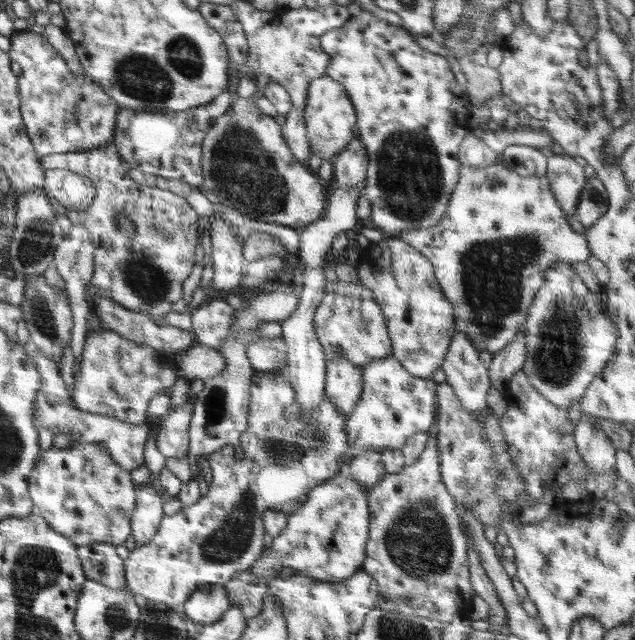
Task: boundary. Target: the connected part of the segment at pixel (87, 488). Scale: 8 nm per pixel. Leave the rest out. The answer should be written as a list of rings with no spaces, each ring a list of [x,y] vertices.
[[[96,442],[72,445],[68,449],[52,447],[41,452],[28,480],[28,491],[34,504],[33,512],[42,516],[53,531],[62,534],[77,547],[106,543],[122,548],[131,535],[131,515],[136,505],[136,485],[130,471],[121,468],[108,450]]]

